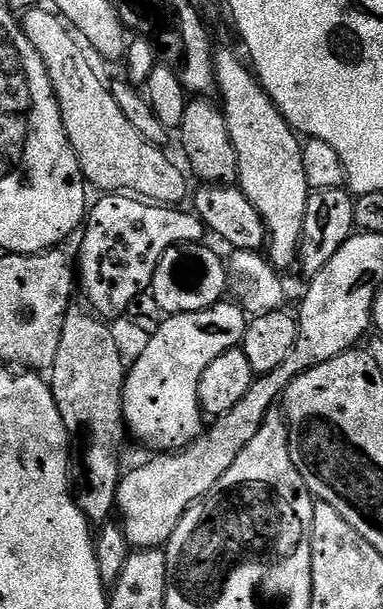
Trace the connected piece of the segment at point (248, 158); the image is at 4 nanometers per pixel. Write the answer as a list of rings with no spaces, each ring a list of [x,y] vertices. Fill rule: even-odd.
[[[217,49],[215,55],[219,101],[240,169],[238,185],[250,204],[258,208],[268,229],[267,259],[276,270],[284,272],[287,266],[297,265],[300,237],[306,220],[310,191],[306,168],[302,168],[304,147],[296,131],[272,103],[272,98],[261,86],[249,63],[232,50]]]

